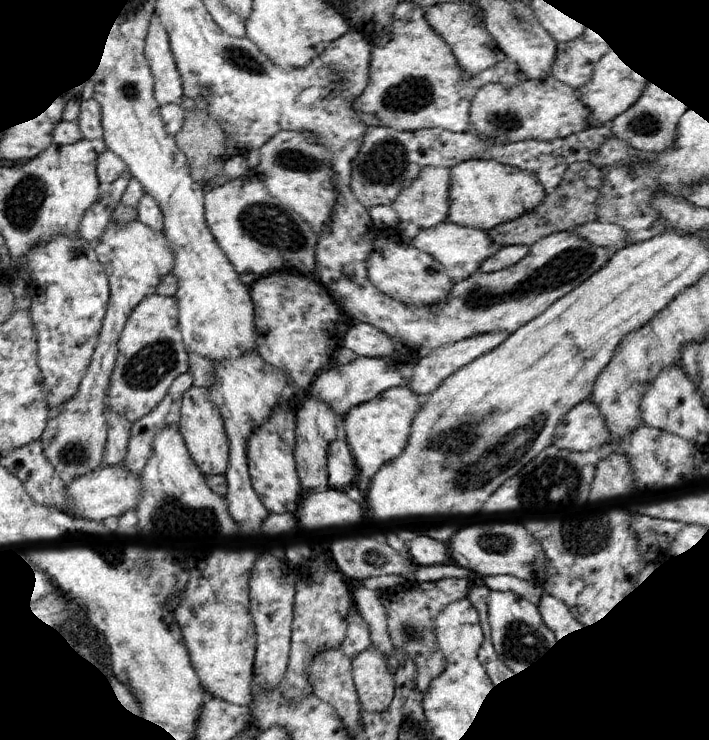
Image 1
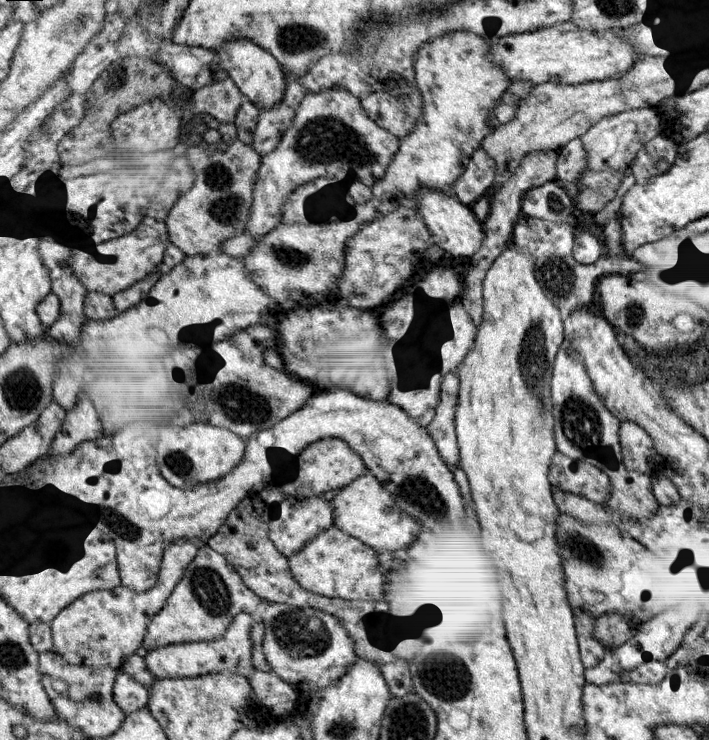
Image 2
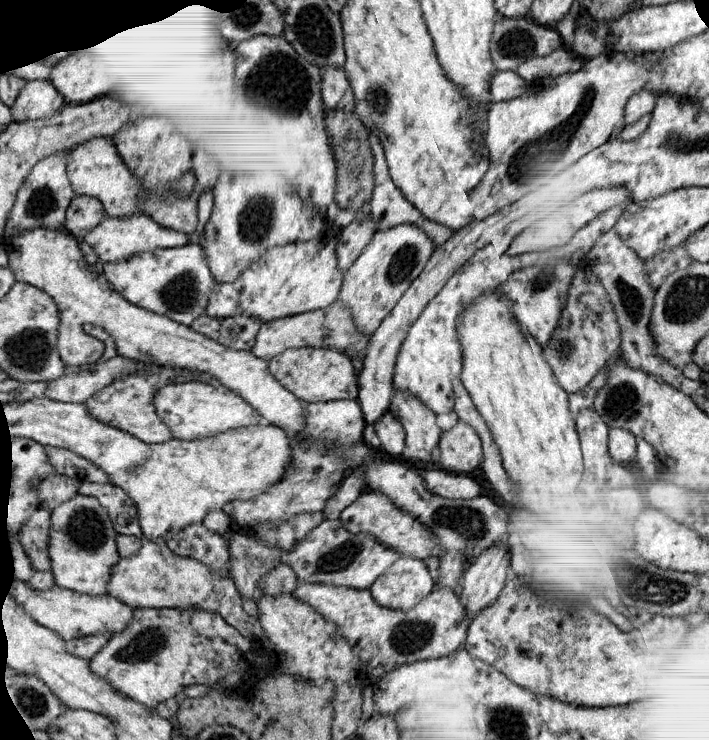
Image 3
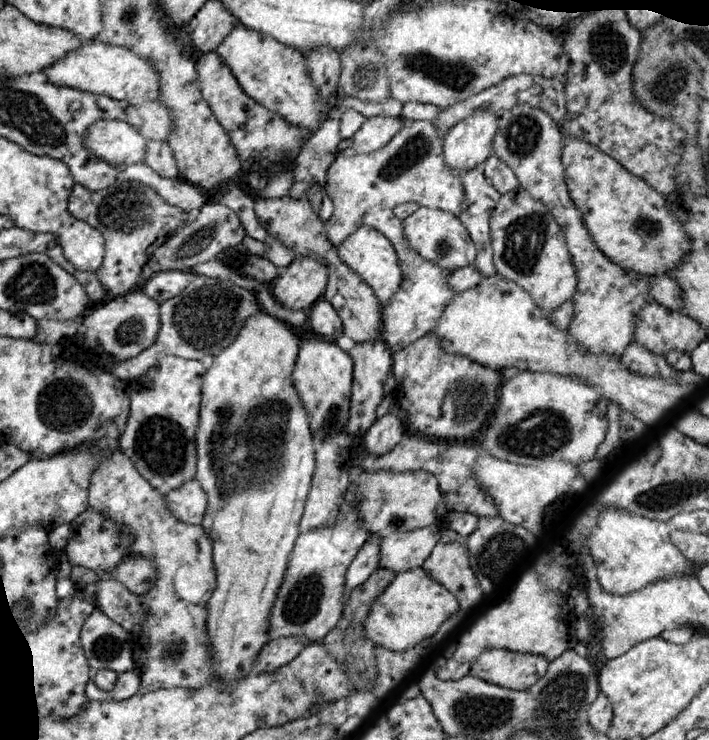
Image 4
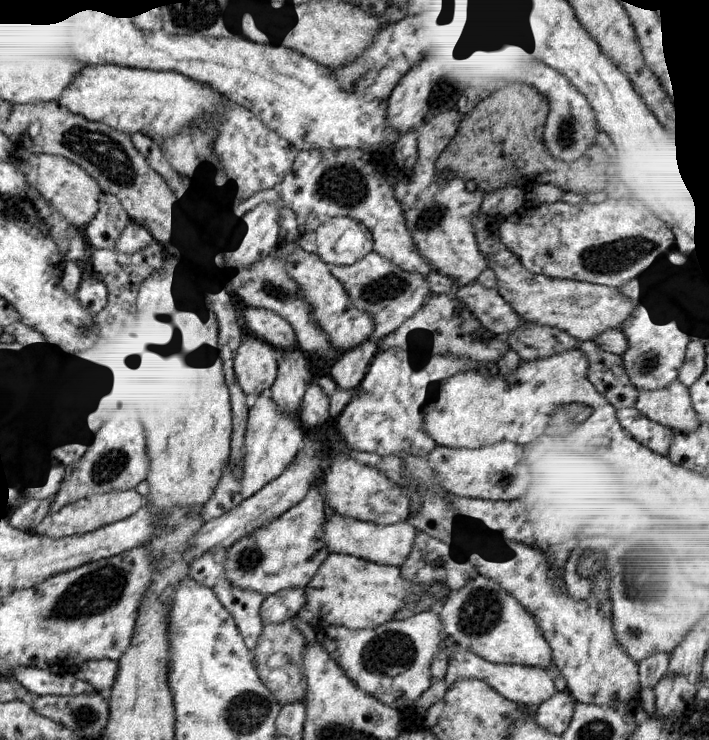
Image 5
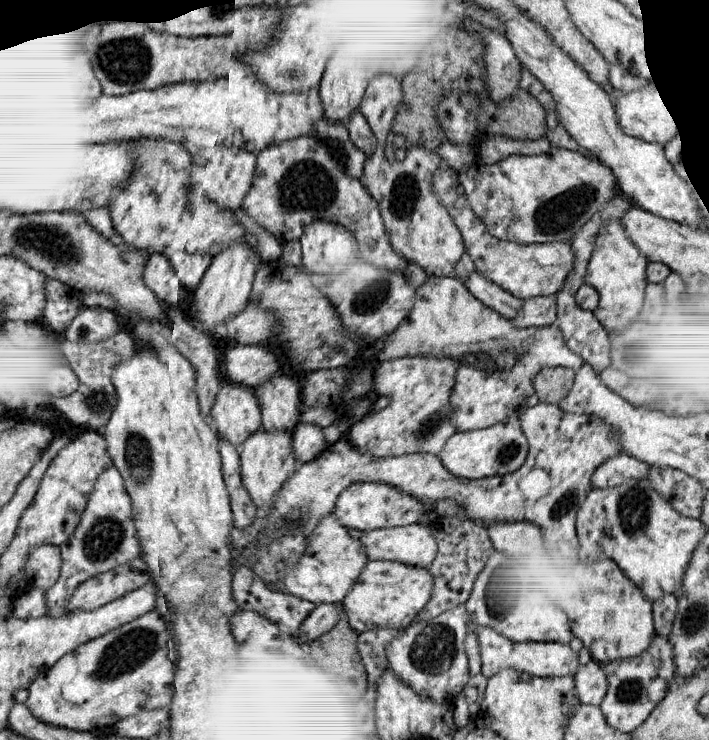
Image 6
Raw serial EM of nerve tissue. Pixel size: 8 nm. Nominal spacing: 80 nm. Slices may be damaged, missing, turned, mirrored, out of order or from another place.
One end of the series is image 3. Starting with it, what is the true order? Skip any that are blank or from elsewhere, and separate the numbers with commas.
3, 5, 6, 2, 1, 4

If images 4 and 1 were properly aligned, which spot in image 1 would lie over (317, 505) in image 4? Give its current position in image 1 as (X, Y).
(482, 343)

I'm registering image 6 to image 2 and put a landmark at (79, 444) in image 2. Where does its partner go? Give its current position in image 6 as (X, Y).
(594, 408)

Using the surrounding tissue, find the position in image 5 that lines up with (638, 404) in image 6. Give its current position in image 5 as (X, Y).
(660, 457)

